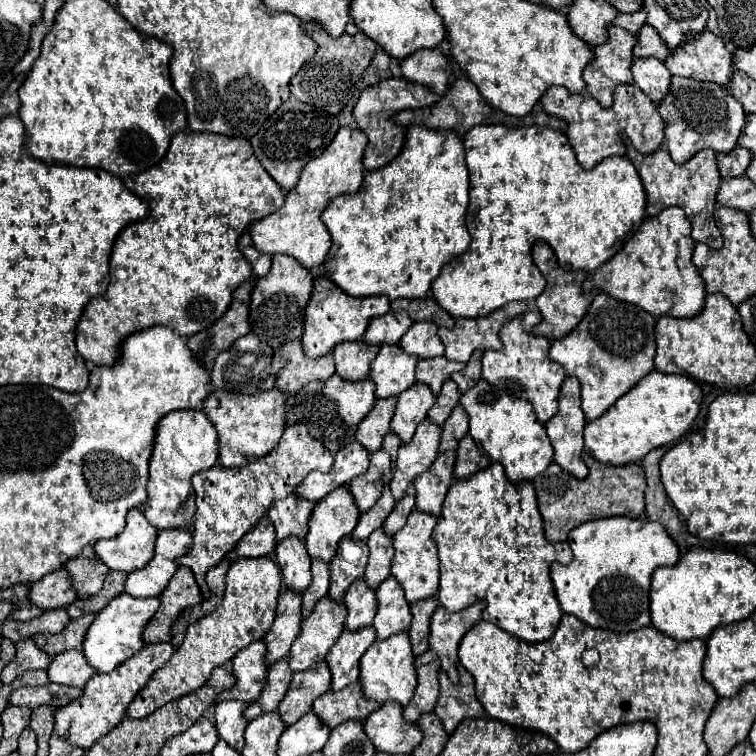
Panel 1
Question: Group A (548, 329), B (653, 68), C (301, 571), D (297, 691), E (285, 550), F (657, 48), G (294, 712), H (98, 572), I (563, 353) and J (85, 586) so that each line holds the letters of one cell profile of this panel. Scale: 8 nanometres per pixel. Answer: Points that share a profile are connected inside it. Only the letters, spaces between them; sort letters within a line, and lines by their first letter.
A
B
C E
D G
F
H J
I

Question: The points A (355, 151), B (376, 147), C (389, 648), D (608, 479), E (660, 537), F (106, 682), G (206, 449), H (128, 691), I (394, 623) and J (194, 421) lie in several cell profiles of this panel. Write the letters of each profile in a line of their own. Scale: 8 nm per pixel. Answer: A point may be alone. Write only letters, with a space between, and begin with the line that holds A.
A
B
C
D
E
F H
G J
I

